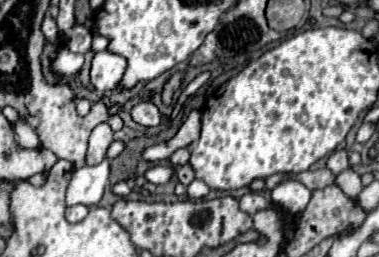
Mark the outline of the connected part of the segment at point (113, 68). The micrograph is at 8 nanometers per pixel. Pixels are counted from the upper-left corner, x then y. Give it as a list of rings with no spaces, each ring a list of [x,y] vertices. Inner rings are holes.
[[[102,50],[94,54],[90,80],[96,88],[96,92],[108,92],[118,86],[118,80],[122,80],[122,72],[126,72],[126,60],[110,50]]]

